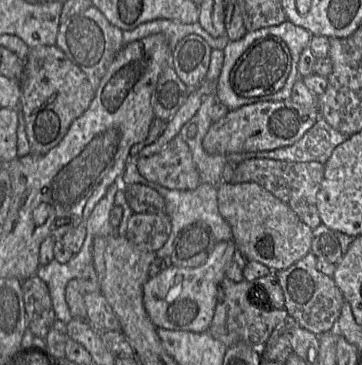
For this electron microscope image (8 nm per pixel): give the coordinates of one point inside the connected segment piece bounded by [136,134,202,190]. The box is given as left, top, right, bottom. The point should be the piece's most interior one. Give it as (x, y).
(173, 167)

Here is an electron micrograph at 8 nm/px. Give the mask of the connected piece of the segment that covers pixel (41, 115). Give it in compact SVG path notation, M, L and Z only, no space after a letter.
M56 45L30 48L24 60L19 81L22 110L31 152L47 154L67 134L72 122L90 106L97 88L93 88L86 74Z

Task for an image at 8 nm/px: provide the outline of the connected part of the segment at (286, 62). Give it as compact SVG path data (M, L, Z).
M277 36L255 41L237 60L230 73L230 85L242 97L259 97L281 90L289 77L292 59L286 43Z

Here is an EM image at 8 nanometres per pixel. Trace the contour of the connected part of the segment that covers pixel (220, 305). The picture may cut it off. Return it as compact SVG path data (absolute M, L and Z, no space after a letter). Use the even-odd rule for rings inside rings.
M225 277L218 286L215 312L207 332L227 347L234 346L237 343L245 343L251 346L265 346L272 331L289 314L285 308L274 309L271 304L270 310L268 310L268 306L266 309L263 302L264 298L262 297L262 288L262 286L257 285L254 281L244 279L237 282ZM252 287L254 287L254 296L258 302L253 298L249 299L249 292Z

